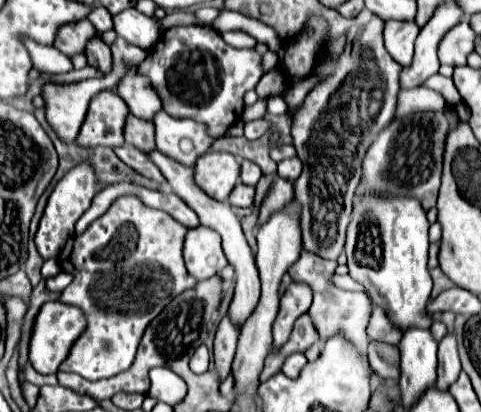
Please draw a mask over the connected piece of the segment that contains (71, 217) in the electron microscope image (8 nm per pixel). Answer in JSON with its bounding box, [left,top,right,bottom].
[36,161,100,259]

